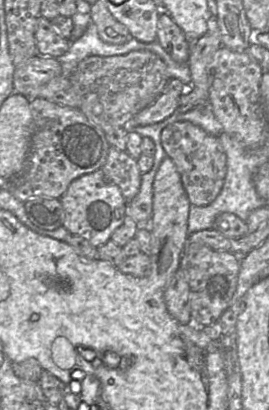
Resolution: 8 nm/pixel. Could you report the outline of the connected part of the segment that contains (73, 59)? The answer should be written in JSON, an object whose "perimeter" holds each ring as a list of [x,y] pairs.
{"perimeter":[[[91,21],[84,34],[77,40],[71,41],[68,51],[58,57],[63,73],[60,76],[70,77],[77,65],[89,56],[109,57],[125,55],[131,51],[141,50],[145,43],[132,38],[124,44],[109,44],[101,40],[95,24]]]}

